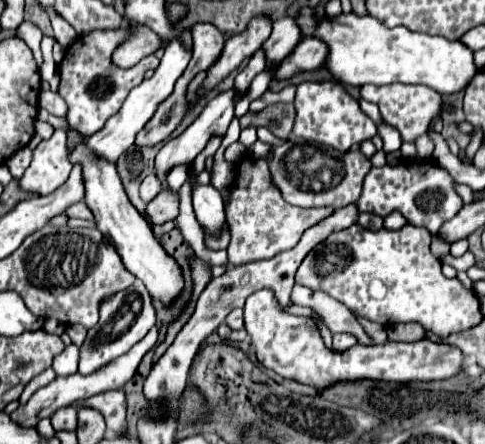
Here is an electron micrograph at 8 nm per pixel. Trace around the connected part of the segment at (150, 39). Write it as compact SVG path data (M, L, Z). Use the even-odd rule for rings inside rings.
M136 25L136 33L122 43L122 47L118 47L118 51L114 51L112 59L114 63L118 63L120 67L132 67L134 63L138 63L142 57L156 53L156 49L160 47L160 39L158 35L152 35L152 31L148 27Z

